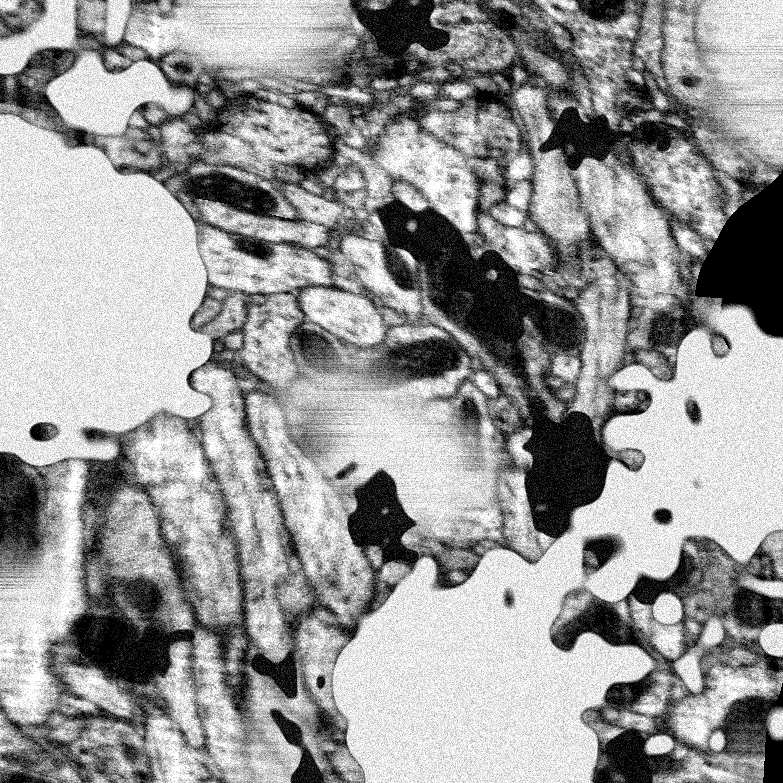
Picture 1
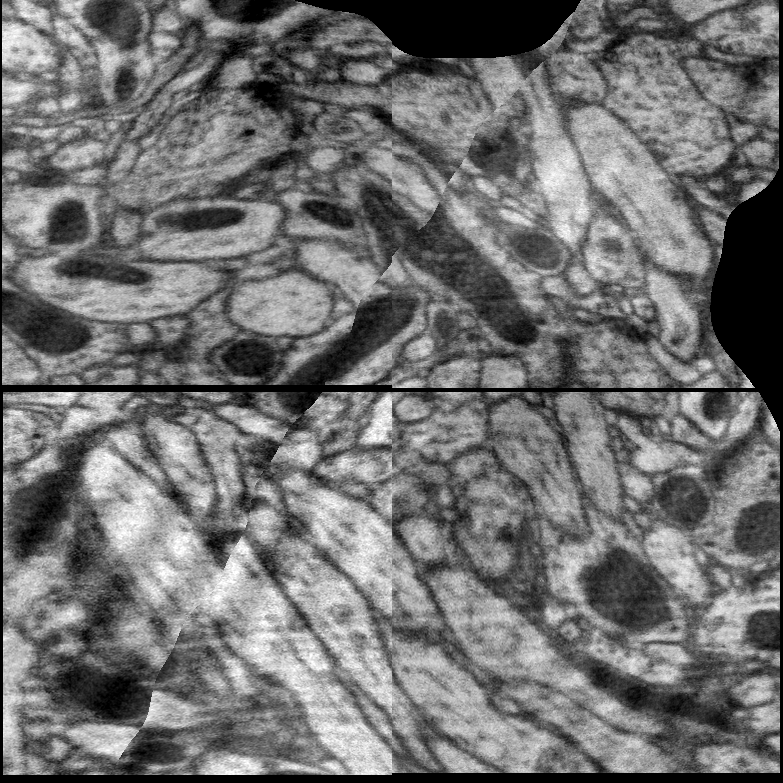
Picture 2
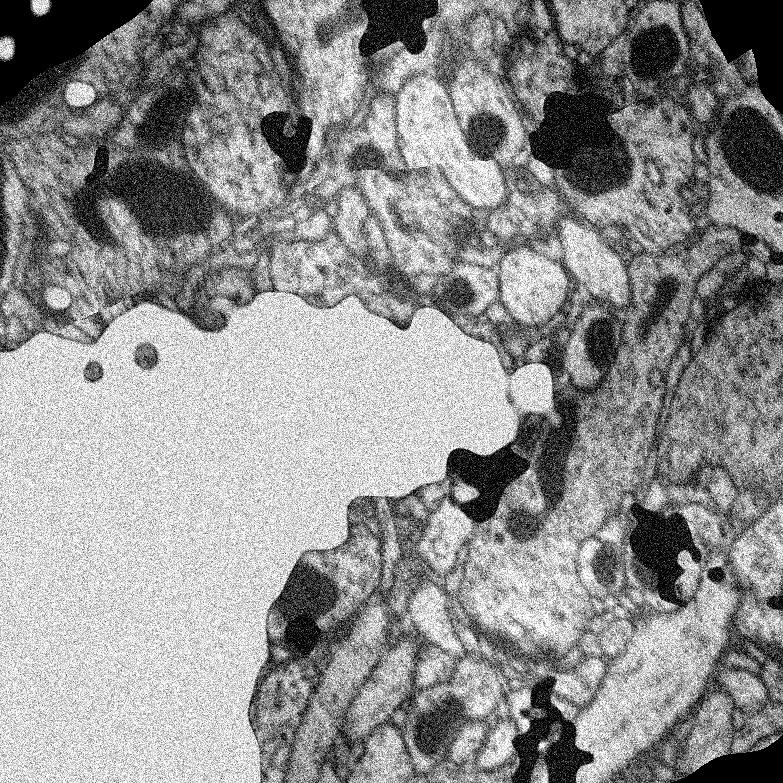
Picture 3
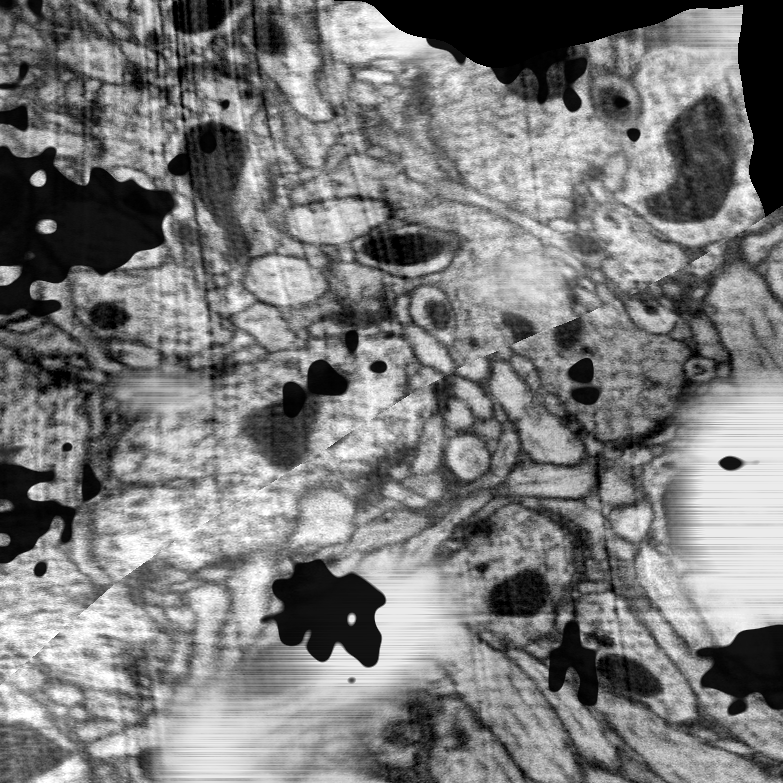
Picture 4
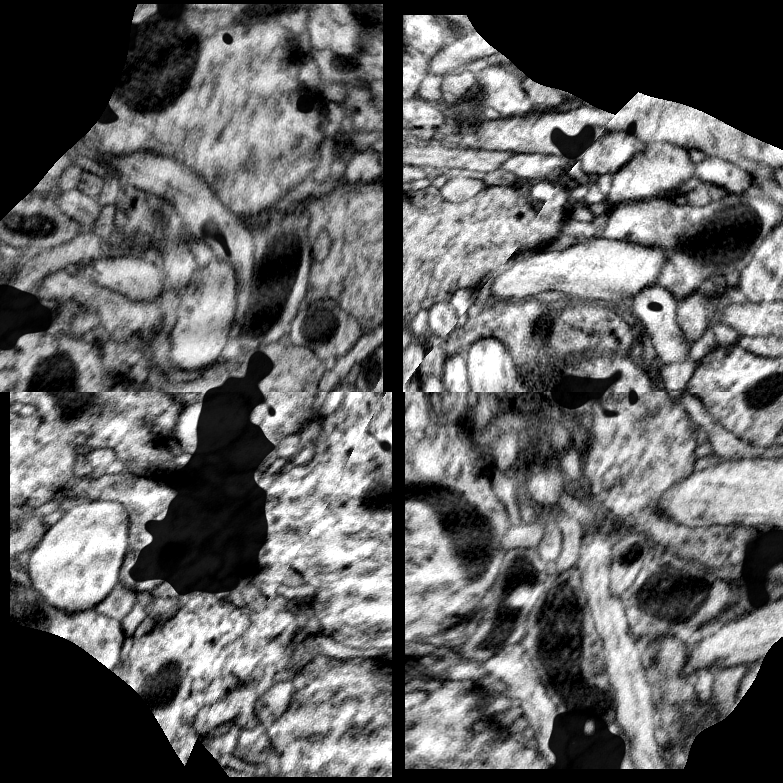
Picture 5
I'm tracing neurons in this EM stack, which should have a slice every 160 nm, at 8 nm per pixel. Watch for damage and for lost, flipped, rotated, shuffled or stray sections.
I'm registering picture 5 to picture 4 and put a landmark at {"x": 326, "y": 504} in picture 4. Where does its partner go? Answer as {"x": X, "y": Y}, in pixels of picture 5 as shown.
{"x": 478, "y": 532}

